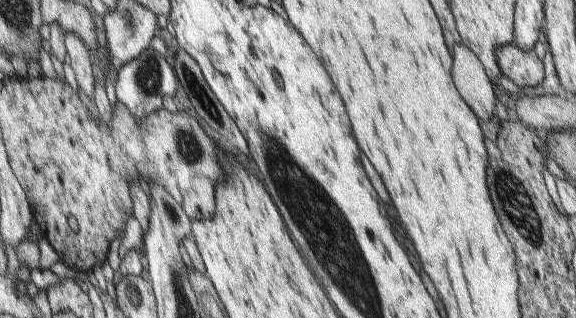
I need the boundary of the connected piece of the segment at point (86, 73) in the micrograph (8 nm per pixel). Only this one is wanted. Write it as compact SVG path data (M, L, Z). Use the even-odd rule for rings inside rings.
M66 32L66 55L67 63L70 65L76 84L83 93L90 99L93 94L93 80L90 61L92 56L88 54L86 46L78 36L72 32Z

